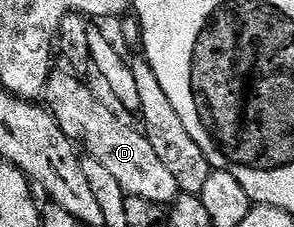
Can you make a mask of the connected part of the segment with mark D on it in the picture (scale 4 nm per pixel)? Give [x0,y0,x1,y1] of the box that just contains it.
[43,71,179,206]

